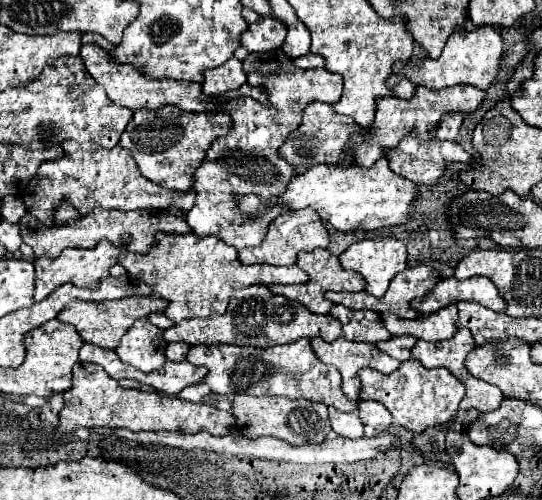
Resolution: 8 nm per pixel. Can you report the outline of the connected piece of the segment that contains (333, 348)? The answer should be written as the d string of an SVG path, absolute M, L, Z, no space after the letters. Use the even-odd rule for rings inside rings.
M315 337L311 339L311 343L313 351L323 363L335 365L339 369L343 377L343 391L349 395L349 399L359 399L359 369L371 367L381 373L393 373L399 367L399 361L391 359L371 343L353 343L345 337L339 337L333 343L325 343L321 337Z

